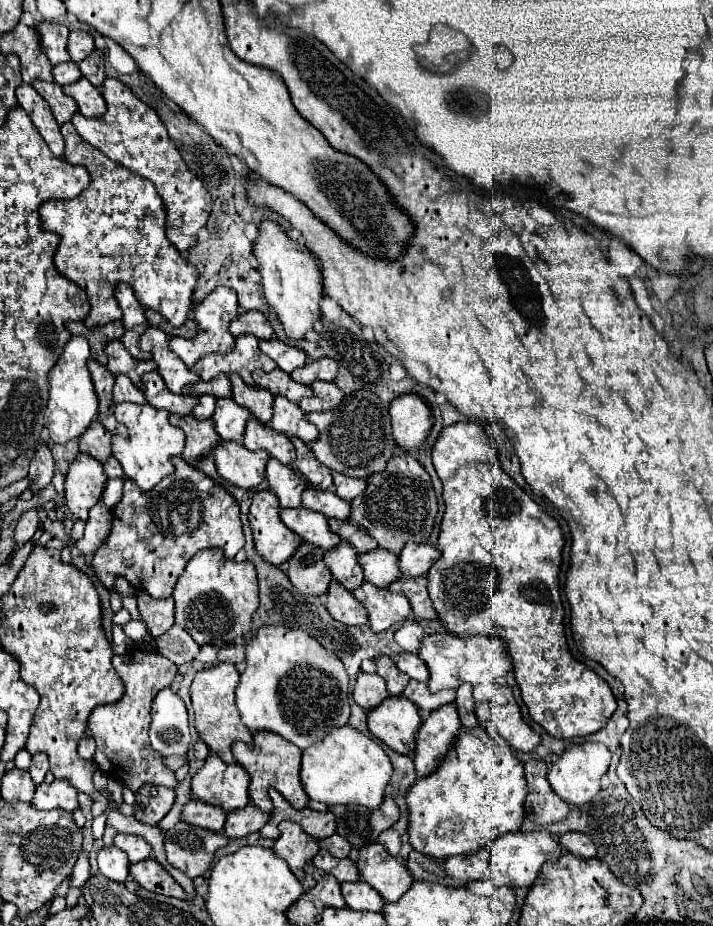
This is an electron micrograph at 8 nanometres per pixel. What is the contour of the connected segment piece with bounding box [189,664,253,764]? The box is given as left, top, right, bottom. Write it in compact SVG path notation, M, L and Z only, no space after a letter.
M217 664L213 668L199 670L193 678L191 688L189 688L193 710L195 710L195 728L197 728L199 736L203 738L203 742L213 752L217 752L227 764L235 762L233 752L231 752L233 742L237 742L237 740L241 740L245 744L253 742L251 730L241 722L239 710L235 706L237 682L239 682L239 672L237 672L235 664Z

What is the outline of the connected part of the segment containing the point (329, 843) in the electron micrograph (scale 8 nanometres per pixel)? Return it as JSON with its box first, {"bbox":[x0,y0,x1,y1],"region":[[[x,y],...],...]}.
{"bbox":[319,834,351,858],"region":[[[333,834],[333,836],[329,836],[329,838],[319,840],[319,846],[321,846],[321,848],[327,848],[327,850],[329,850],[333,856],[337,856],[337,858],[347,858],[349,852],[351,852],[351,844],[349,844],[343,836],[339,836],[339,834]]]}

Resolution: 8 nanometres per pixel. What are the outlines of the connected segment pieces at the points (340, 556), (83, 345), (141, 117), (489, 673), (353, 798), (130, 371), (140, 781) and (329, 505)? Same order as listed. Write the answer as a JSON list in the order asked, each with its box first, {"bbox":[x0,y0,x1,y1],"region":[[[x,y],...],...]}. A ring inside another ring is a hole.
[{"bbox":[325,540,363,590],"region":[[[343,540],[339,546],[325,552],[325,564],[333,578],[347,590],[355,590],[363,582],[363,568],[357,562],[357,550]]]},{"bbox":[45,336,97,444],"region":[[[73,336],[63,348],[63,354],[59,356],[57,364],[49,372],[49,400],[45,410],[45,428],[49,430],[51,440],[57,444],[65,444],[71,438],[79,438],[97,416],[97,396],[87,370],[87,358],[89,358],[87,340],[83,336]]]},{"bbox":[71,78,211,252],"region":[[[107,78],[103,82],[103,98],[107,102],[107,112],[101,118],[85,118],[81,114],[75,114],[71,118],[75,130],[85,142],[99,148],[105,156],[155,184],[167,210],[167,238],[179,252],[189,250],[197,242],[197,230],[207,224],[207,216],[211,212],[211,194],[205,190],[203,182],[187,168],[177,146],[167,136],[163,122],[151,106],[143,104],[117,78]]]},{"bbox":[397,632,513,703],"region":[[[437,632],[437,634],[429,634],[423,638],[423,646],[419,648],[419,656],[409,654],[409,652],[399,654],[397,668],[413,680],[421,680],[421,682],[429,680],[431,692],[439,692],[443,688],[457,688],[463,682],[469,682],[473,686],[475,702],[480,703],[491,700],[491,698],[483,698],[483,695],[489,696],[491,694],[486,693],[496,692],[493,690],[495,689],[495,682],[499,678],[505,678],[505,674],[511,672],[513,664],[511,664],[511,656],[509,656],[505,642],[499,638],[483,636],[483,634],[457,636],[451,632]],[[429,674],[431,674],[431,678],[429,678]]]},{"bbox":[301,724,393,808],"region":[[[349,724],[339,730],[331,730],[327,738],[309,746],[301,760],[301,784],[307,796],[325,804],[361,804],[377,808],[379,802],[383,802],[391,774],[393,766],[385,750],[373,738],[357,732]]]},{"bbox":[105,340,155,390],"region":[[[115,340],[115,342],[109,342],[107,348],[105,348],[105,354],[109,356],[109,364],[107,368],[111,370],[111,374],[127,374],[133,384],[137,388],[143,390],[143,382],[141,382],[141,376],[149,370],[155,370],[155,362],[153,360],[135,360],[121,344],[121,340]]]},{"bbox":[89,648,177,792],"region":[[[133,648],[127,656],[113,656],[113,668],[125,684],[125,694],[121,700],[113,704],[103,704],[95,708],[89,716],[89,730],[97,742],[95,762],[103,774],[109,778],[125,782],[133,792],[137,792],[143,784],[163,784],[173,788],[177,780],[173,772],[165,768],[163,756],[159,756],[147,738],[147,730],[151,724],[151,702],[163,688],[169,688],[173,678],[177,676],[177,666],[167,662],[159,652]]]},{"bbox":[303,486,351,520],"region":[[[313,486],[303,492],[303,506],[337,520],[347,520],[351,514],[351,506],[347,500],[339,498],[333,490],[319,490]]]}]

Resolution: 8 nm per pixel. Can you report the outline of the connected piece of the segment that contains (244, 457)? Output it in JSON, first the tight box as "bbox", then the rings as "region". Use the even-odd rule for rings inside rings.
{"bbox":[215,442,269,490],"region":[[[221,442],[215,448],[215,466],[227,482],[251,490],[265,478],[269,454],[263,450],[251,452],[237,442]]]}

